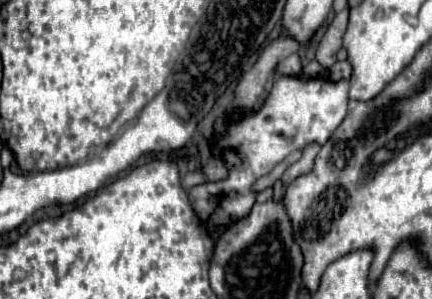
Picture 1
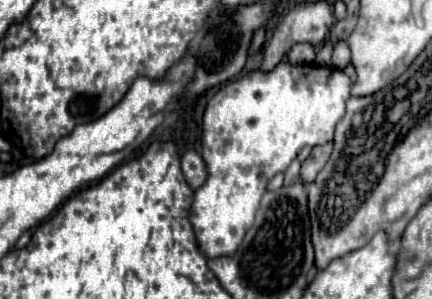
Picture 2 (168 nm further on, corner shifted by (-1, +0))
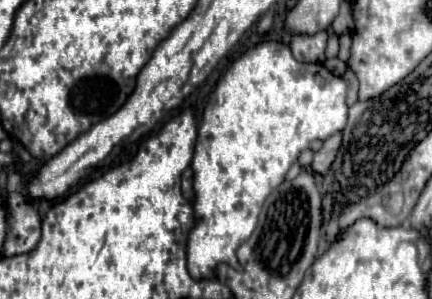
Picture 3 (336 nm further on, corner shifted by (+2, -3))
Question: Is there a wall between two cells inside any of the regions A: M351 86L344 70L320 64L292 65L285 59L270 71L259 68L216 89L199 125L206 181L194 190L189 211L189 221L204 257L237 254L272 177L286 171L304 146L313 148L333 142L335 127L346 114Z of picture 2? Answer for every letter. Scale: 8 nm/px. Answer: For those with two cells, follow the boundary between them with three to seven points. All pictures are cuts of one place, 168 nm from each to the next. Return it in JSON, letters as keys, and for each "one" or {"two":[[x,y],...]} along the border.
{"A":"one"}

